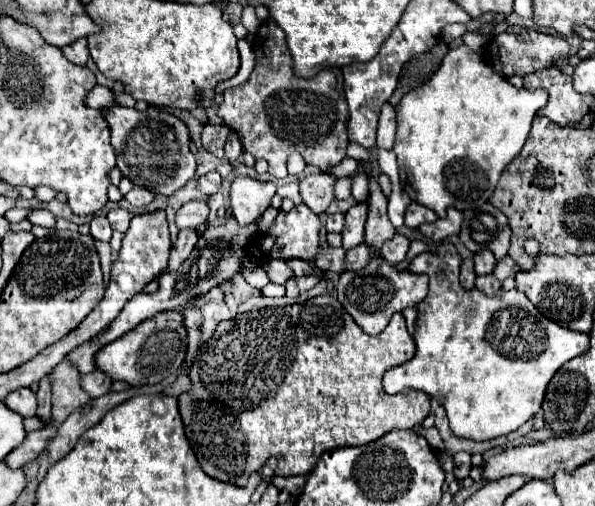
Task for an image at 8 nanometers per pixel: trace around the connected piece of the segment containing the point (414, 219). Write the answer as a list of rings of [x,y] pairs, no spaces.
[[[410,202],[410,206],[406,208],[406,216],[404,216],[404,218],[406,218],[404,224],[410,226],[410,228],[418,228],[418,226],[424,224],[424,222],[434,222],[434,220],[438,220],[438,216],[436,216],[430,208],[426,208],[426,206],[418,204],[418,202]]]

